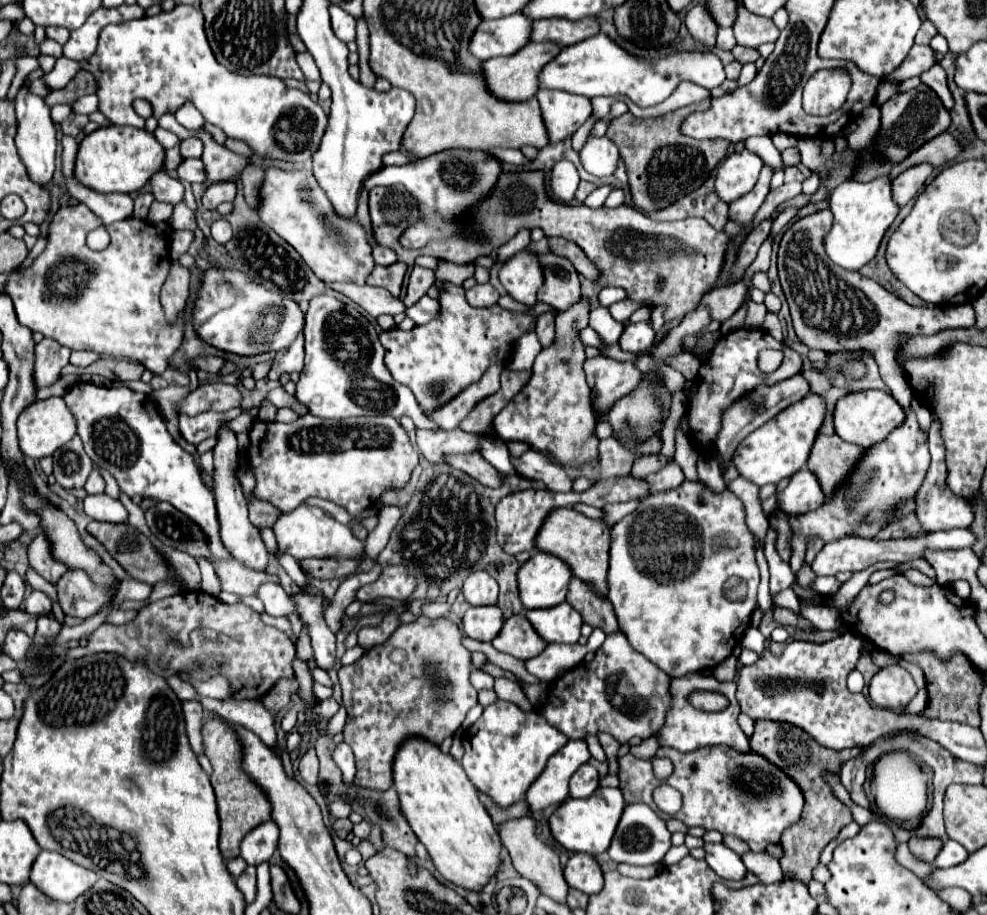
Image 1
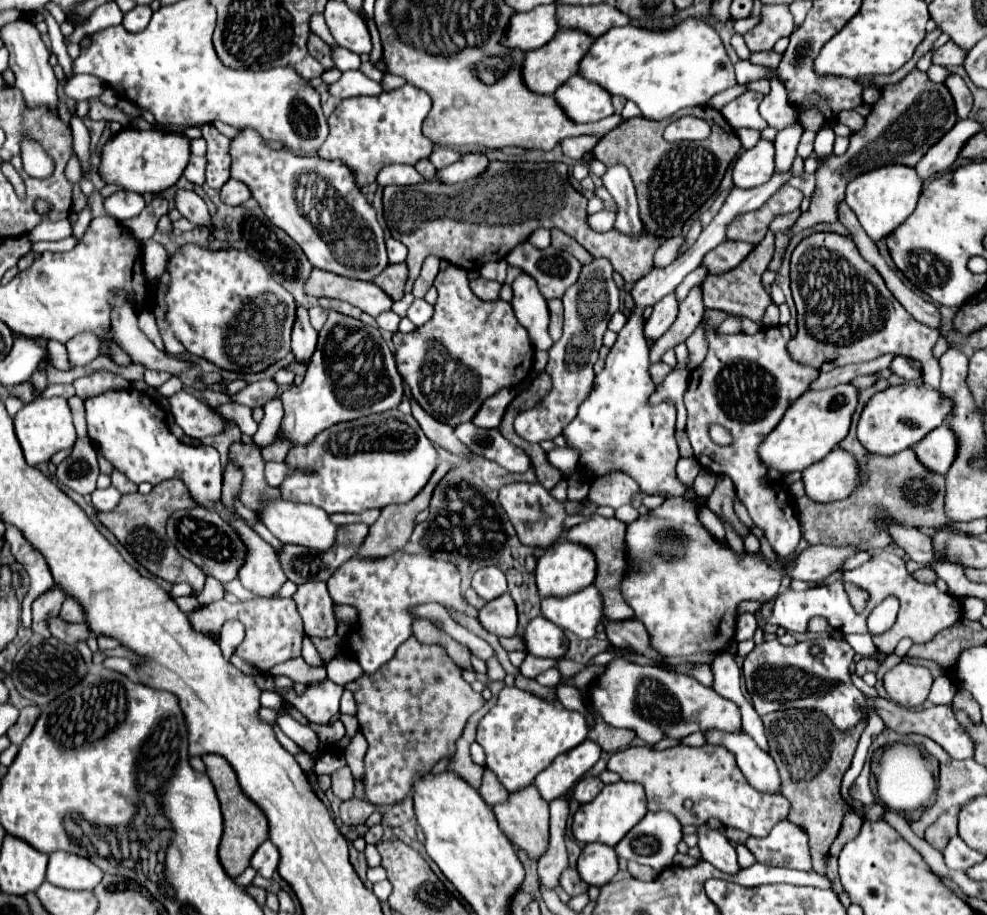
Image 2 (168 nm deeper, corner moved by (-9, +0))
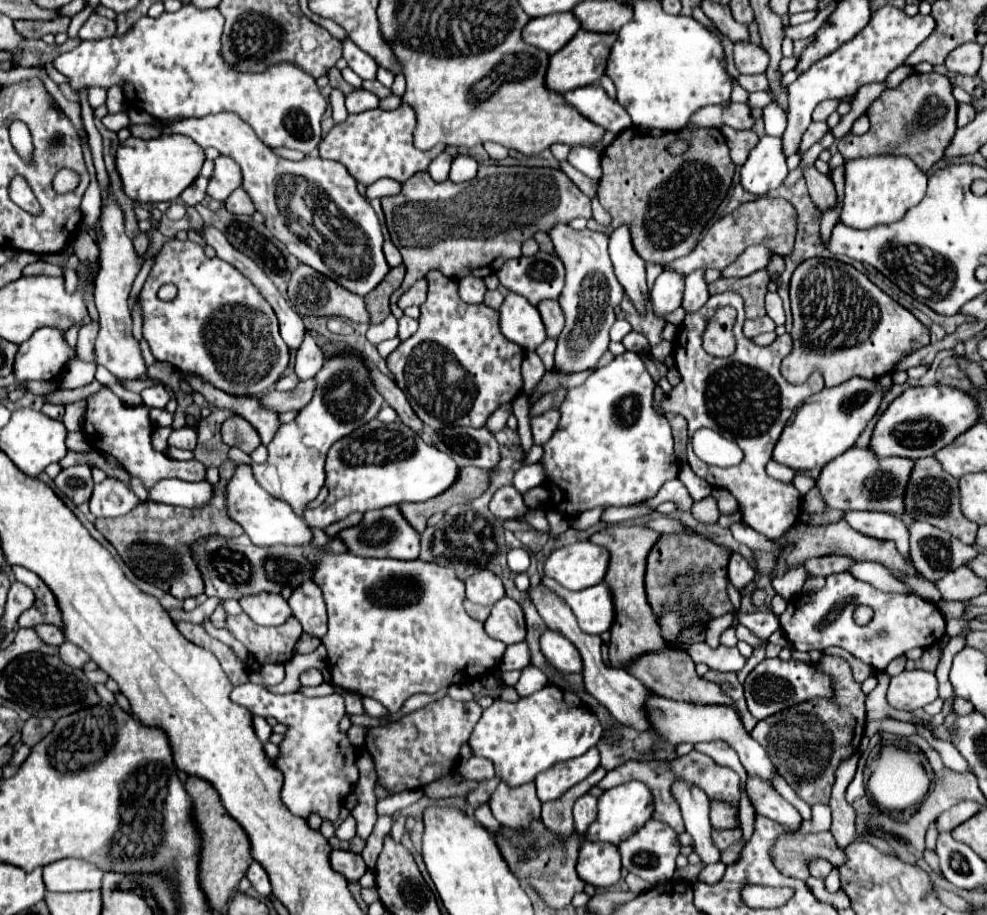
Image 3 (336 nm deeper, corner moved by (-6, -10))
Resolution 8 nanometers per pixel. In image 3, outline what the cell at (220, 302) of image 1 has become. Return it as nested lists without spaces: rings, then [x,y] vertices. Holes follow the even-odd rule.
[[[174,238],[158,252],[140,300],[144,308],[144,338],[152,354],[182,374],[200,374],[226,394],[262,394],[288,366],[290,350],[280,338],[278,318],[258,288],[232,264],[208,258],[202,246],[194,242]],[[164,284],[178,288],[178,296],[172,302],[162,302],[156,296]]]

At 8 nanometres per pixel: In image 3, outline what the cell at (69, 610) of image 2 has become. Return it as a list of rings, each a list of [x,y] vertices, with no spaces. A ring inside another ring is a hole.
[[[40,624],[40,626],[36,626],[36,632],[38,632],[40,638],[42,638],[46,644],[50,644],[50,646],[60,646],[60,644],[66,640],[62,628],[58,628],[58,626],[54,626],[54,624]]]

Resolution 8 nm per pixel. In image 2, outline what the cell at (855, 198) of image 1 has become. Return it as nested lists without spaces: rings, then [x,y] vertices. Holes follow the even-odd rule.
[[[903,164],[881,166],[853,178],[845,190],[845,202],[857,214],[867,236],[877,242],[885,238],[889,232],[893,232],[901,222],[905,222],[907,216],[911,216],[911,212],[917,206],[921,186],[923,180],[913,166],[903,166]]]

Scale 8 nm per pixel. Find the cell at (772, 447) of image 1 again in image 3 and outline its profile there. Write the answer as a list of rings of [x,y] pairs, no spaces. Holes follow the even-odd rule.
[[[858,376],[846,380],[840,386],[824,388],[796,409],[784,427],[772,458],[788,468],[794,468],[796,472],[810,472],[814,468],[826,466],[830,460],[852,448],[868,420],[876,414],[880,400],[882,392],[878,390],[876,382]]]

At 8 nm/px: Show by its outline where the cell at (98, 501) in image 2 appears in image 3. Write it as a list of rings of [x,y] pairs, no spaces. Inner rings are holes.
[[[106,478],[102,484],[94,486],[90,498],[90,512],[96,518],[116,518],[130,512],[138,504],[138,498],[122,482]]]

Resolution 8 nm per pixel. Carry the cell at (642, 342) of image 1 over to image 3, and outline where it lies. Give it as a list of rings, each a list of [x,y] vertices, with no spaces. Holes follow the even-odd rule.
[[[664,270],[650,292],[650,302],[654,308],[654,314],[660,322],[666,324],[666,316],[672,314],[682,304],[682,292],[684,292],[684,280],[674,270]]]

